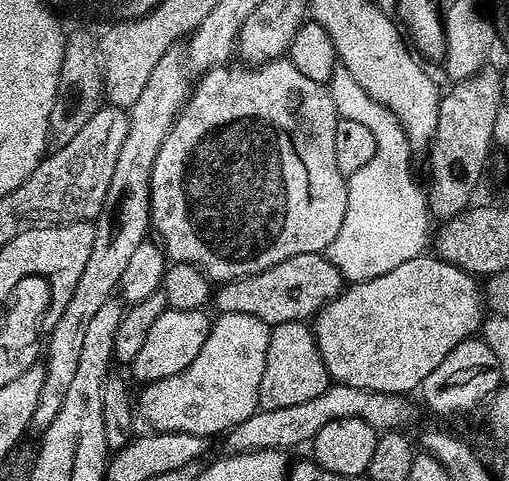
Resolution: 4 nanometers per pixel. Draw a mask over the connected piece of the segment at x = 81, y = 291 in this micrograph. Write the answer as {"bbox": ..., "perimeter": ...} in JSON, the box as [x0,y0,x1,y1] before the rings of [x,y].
{"bbox":[31,48,189,432],"perimeter":[[[172,48],[157,60],[157,68],[153,68],[153,73],[149,76],[149,81],[145,83],[145,89],[141,96],[137,96],[137,104],[129,107],[127,119],[129,120],[129,132],[125,136],[125,144],[121,144],[121,152],[117,155],[117,164],[113,167],[113,180],[109,180],[109,192],[105,192],[105,204],[101,208],[98,218],[94,219],[95,235],[93,236],[93,249],[89,252],[89,261],[85,264],[85,269],[81,272],[81,277],[77,280],[77,288],[73,288],[73,296],[66,306],[65,312],[61,312],[61,317],[57,319],[57,324],[49,328],[51,334],[45,338],[45,358],[42,363],[44,368],[44,383],[41,387],[41,397],[37,399],[37,412],[33,412],[31,430],[42,432],[53,424],[57,412],[61,412],[61,404],[65,401],[69,383],[73,381],[74,374],[77,373],[77,364],[81,357],[81,347],[85,340],[85,331],[90,324],[92,317],[100,310],[101,304],[105,304],[119,289],[121,275],[129,265],[133,251],[137,244],[141,244],[148,237],[151,230],[151,172],[153,160],[157,158],[157,152],[169,136],[171,126],[175,123],[189,96],[189,82],[187,86],[188,67],[185,65],[185,54],[182,49]]]}

